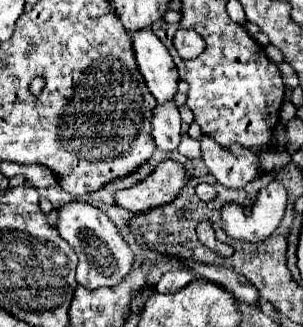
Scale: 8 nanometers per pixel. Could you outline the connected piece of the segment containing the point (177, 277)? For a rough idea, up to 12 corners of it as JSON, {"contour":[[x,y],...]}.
{"contour":[[169,271],[159,283],[159,293],[175,293],[193,277],[187,271]]}

